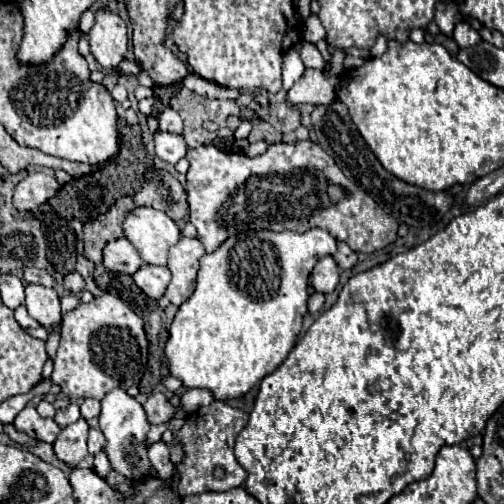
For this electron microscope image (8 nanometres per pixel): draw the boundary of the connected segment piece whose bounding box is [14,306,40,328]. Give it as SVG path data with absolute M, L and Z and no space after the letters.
M18 306L18 308L14 310L14 318L16 318L16 322L18 322L20 326L32 326L32 328L38 328L38 326L40 326L40 324L36 324L36 320L32 320L32 318L28 316L28 312L26 312L24 306Z

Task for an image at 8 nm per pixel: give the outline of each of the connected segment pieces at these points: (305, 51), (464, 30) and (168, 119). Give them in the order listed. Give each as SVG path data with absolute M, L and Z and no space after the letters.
M304 42L302 50L300 50L300 56L302 56L302 62L304 62L306 68L318 68L318 70L322 70L326 66L326 60L318 52L318 48L314 44L310 44L310 42L308 44Z
M458 22L454 26L454 32L452 32L452 38L458 42L460 48L466 48L466 46L472 46L480 40L480 34L468 24L468 22Z
M166 108L160 114L160 130L172 132L172 134L182 134L182 118L172 108Z

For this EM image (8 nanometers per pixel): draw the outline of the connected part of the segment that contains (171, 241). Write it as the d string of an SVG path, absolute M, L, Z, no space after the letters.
M134 208L122 224L124 236L134 244L146 264L166 266L168 250L178 242L180 230L174 220L154 208Z

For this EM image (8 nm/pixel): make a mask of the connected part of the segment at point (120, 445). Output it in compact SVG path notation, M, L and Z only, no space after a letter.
M114 388L112 392L108 392L102 400L100 430L106 436L104 452L108 456L112 470L116 470L118 474L122 474L126 480L132 480L132 482L140 482L150 474L154 474L152 462L148 458L148 446L144 444L146 434L150 432L150 424L144 416L144 408L136 402L136 398L128 396L122 388Z

